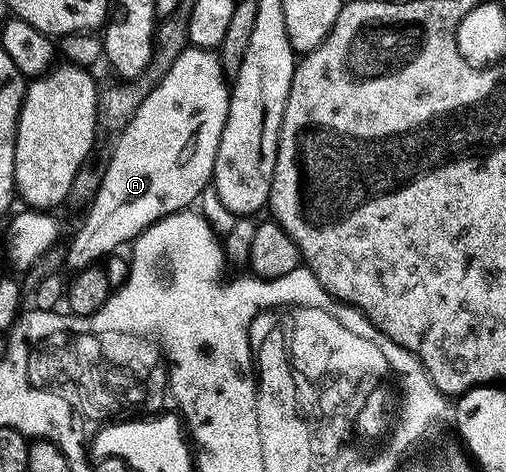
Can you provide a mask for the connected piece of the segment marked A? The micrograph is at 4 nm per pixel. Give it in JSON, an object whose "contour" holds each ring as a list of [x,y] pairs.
{"contour":[[[188,47],[116,141],[105,183],[91,202],[87,222],[80,227],[71,250],[65,253],[66,272],[81,274],[92,268],[98,257],[118,254],[122,245],[130,246],[159,221],[190,210],[206,189],[208,192],[215,180],[217,151],[221,147],[221,135],[225,135],[230,106],[231,87],[218,54],[214,50]]]}

